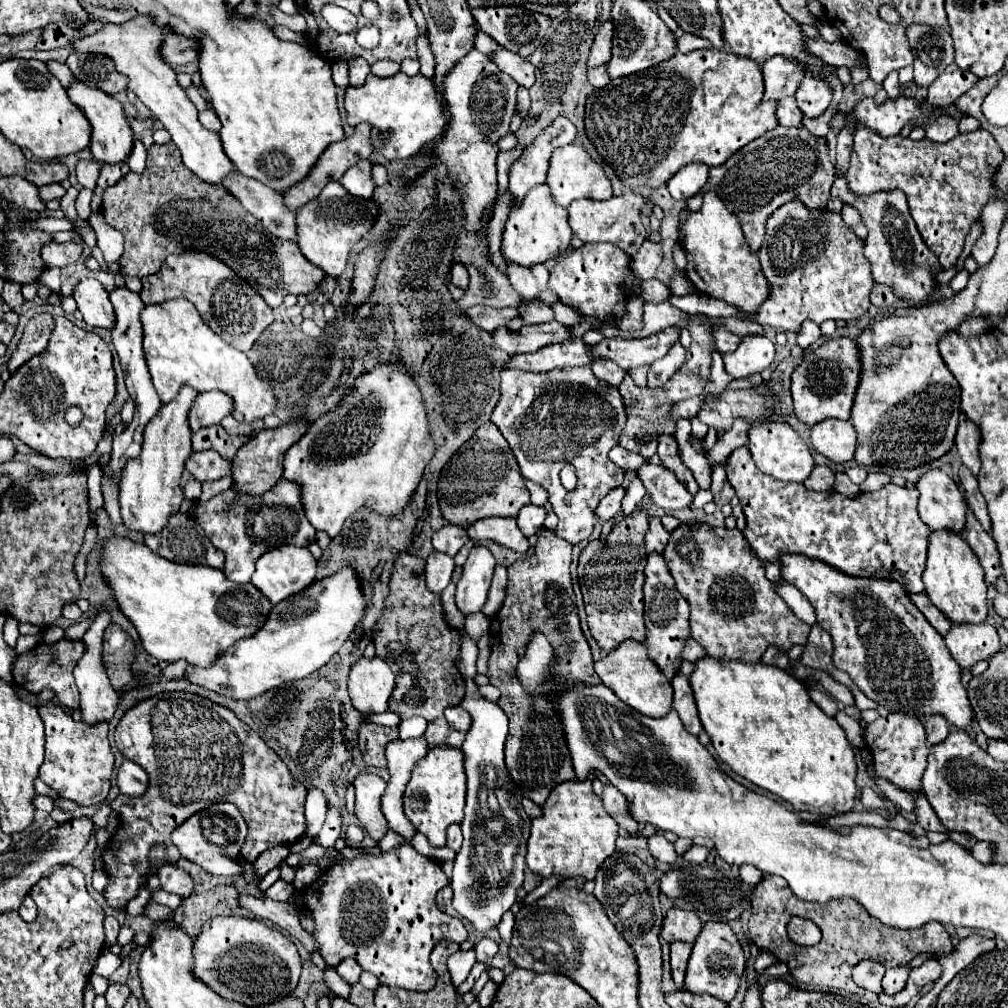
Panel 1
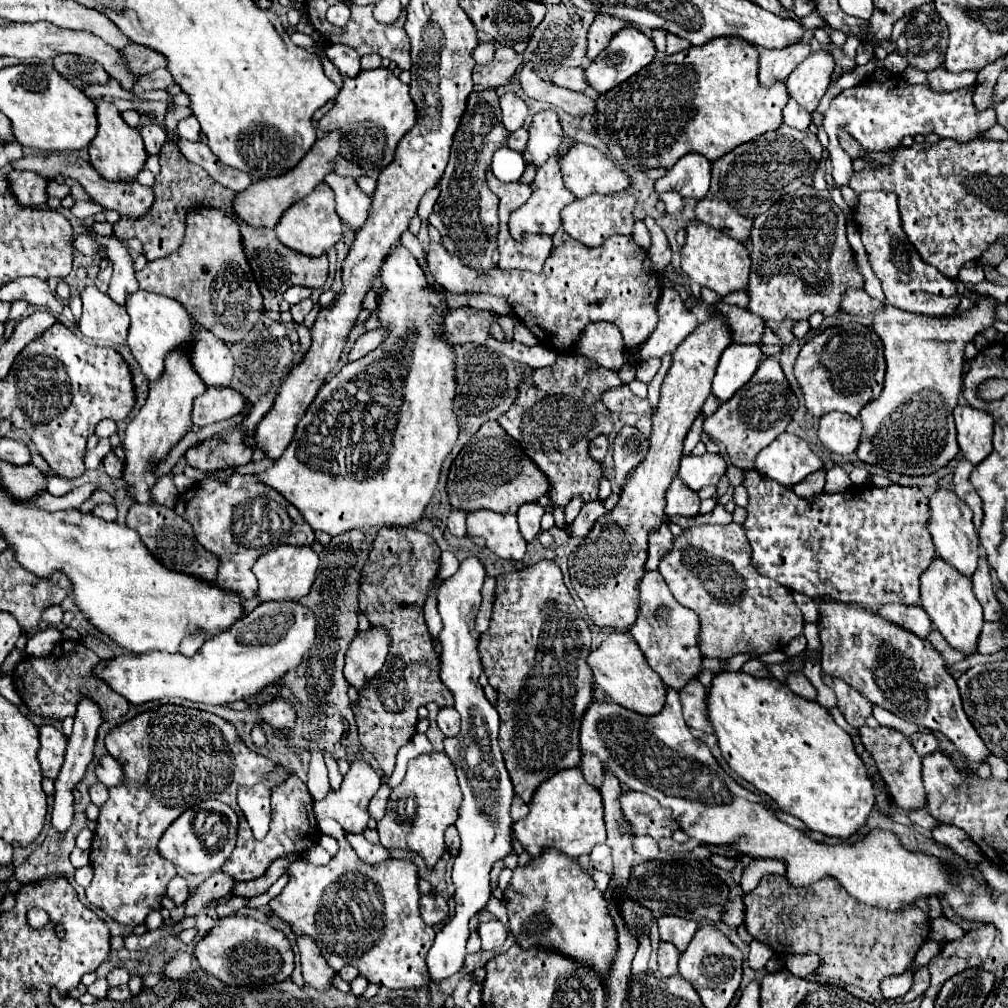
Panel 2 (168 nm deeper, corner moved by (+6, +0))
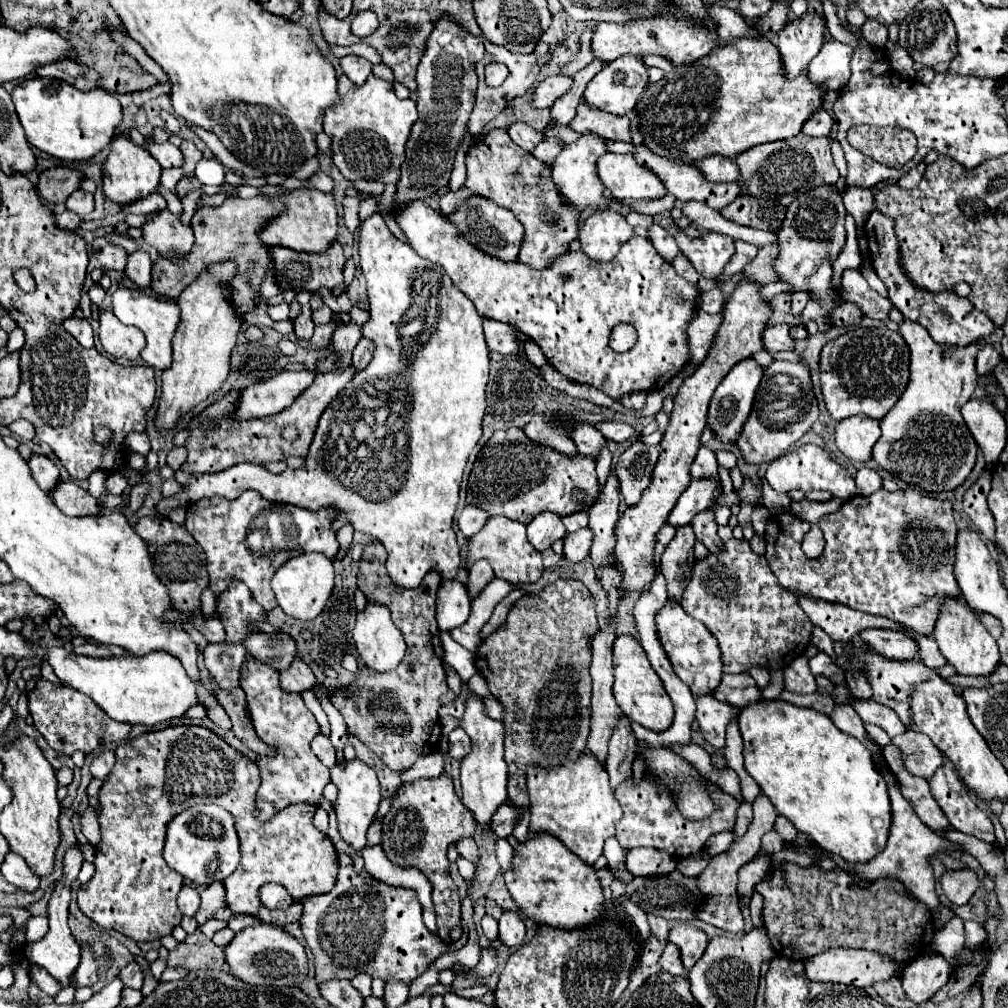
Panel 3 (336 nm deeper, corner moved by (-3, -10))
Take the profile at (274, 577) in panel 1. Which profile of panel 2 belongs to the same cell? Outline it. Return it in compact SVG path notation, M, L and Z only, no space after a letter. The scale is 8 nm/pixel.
M281 545L257 559L253 573L259 581L259 599L263 601L297 601L305 597L315 581L319 557L311 547Z

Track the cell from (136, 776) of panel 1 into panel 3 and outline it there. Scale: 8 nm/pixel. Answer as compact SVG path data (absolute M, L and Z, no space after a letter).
M104 751L104 753L100 753L94 761L92 761L92 765L90 765L90 771L92 771L92 775L96 777L96 779L100 779L100 781L108 781L108 775L110 775L110 771L112 771L112 767L114 767L114 753L112 751Z

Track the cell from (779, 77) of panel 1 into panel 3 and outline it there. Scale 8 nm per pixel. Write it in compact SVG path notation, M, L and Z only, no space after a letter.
M806 13L780 31L776 47L780 51L782 69L788 79L798 77L822 49L824 23L826 21L822 17Z

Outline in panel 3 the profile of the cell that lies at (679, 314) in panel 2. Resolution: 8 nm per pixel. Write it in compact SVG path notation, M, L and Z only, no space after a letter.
M700 309L694 311L694 317L686 329L686 339L688 339L688 351L690 351L690 365L700 365L700 361L708 353L708 345L712 345L712 337L716 329L722 323L722 315L708 315Z

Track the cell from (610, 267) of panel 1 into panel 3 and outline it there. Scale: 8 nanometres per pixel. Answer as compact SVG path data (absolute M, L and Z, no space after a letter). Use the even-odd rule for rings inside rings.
M414 201L412 205L394 211L394 219L400 225L402 233L408 237L412 249L432 261L440 263L452 283L474 303L476 311L482 317L508 323L528 335L532 341L540 345L546 359L572 381L594 385L596 389L610 395L614 401L630 391L656 391L662 389L688 361L688 345L684 339L684 329L692 319L692 311L698 303L698 291L692 283L684 281L676 275L674 267L664 261L650 239L634 235L628 239L618 255L608 263L598 263L588 259L584 251L568 251L560 255L548 269L528 269L528 265L520 265L518 261L504 263L496 261L496 257L484 257L478 249L472 249L468 241L464 241L448 221L430 209L424 201ZM632 323L638 331L638 341L630 349L630 353L616 353L608 347L608 337L614 325Z

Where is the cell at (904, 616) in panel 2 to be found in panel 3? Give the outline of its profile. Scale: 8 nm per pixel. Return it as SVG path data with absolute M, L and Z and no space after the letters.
M864 629L864 633L858 635L858 641L876 649L876 653L892 659L914 659L918 655L918 643L906 631Z

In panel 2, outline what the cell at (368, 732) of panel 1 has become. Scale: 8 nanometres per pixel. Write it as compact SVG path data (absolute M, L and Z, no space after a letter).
M381 527L373 541L371 551L369 551L367 563L363 565L363 573L361 573L361 581L359 581L361 611L367 615L371 625L387 627L393 643L391 643L391 653L389 653L383 669L379 671L379 675L375 675L375 679L371 679L371 683L367 683L367 687L359 693L359 701L353 703L351 707L353 707L355 719L357 719L359 739L361 739L363 747L369 753L373 753L373 757L379 761L379 765L387 777L393 773L397 751L401 749L401 745L405 745L415 735L415 727L419 721L417 709L431 701L435 701L437 705L445 705L445 707L453 705L451 691L439 679L439 659L435 655L433 639L431 639L425 619L423 619L425 599L429 595L431 585L437 579L439 555L441 555L441 551L439 551L435 539L423 531L419 533L419 531L407 529L407 527Z

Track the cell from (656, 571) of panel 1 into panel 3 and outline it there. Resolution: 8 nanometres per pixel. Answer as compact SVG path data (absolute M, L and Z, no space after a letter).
M668 599L666 605L656 613L656 633L666 651L666 657L672 663L674 673L690 687L694 697L712 695L722 679L722 661L720 647L716 637L708 631L708 627L696 619L692 619L680 603Z

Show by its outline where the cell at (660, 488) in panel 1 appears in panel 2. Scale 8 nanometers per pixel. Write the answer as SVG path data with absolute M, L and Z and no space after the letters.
M679 477L673 479L669 491L667 491L667 509L665 515L683 515L683 517L695 517L699 515L699 495L691 489L687 489Z

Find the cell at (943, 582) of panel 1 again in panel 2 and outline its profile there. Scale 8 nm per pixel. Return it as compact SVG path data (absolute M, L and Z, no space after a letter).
M939 557L921 575L921 607L927 611L933 627L947 639L947 643L953 649L965 655L971 655L977 651L977 639L985 623L981 603L973 595L971 581L959 571L955 571L955 567L949 567L949 563L945 563Z

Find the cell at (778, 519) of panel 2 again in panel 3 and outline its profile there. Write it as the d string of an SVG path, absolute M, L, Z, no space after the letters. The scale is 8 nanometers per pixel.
M878 489L868 497L854 495L842 503L836 513L830 513L820 519L820 529L826 539L826 547L822 557L808 559L800 545L802 537L808 533L810 525L784 513L780 517L772 517L766 523L766 561L776 575L778 583L796 597L822 599L828 603L840 603L850 609L880 615L890 621L896 621L916 633L928 635L934 629L938 617L938 605L946 597L960 595L956 579L952 575L954 565L954 543L956 543L956 523L952 517L950 501L932 499L920 495L916 491L884 491Z

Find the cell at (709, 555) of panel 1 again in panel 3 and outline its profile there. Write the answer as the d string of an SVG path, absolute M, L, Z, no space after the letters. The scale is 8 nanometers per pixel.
M730 539L720 553L708 553L708 557L696 559L680 605L716 635L726 673L742 673L748 665L784 669L806 651L814 629L796 597L776 585L768 563L750 549L746 539Z

